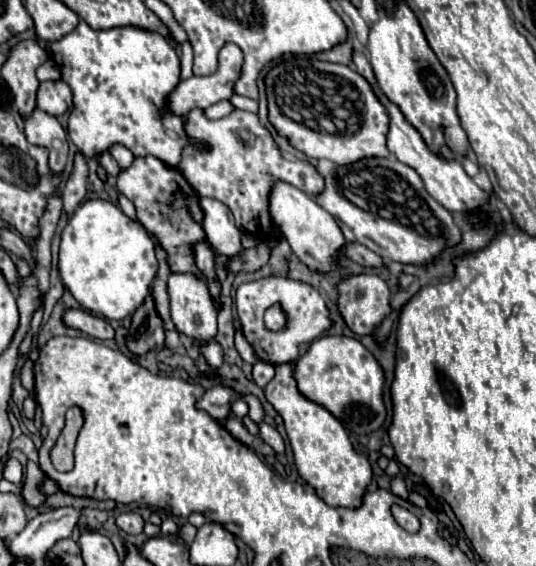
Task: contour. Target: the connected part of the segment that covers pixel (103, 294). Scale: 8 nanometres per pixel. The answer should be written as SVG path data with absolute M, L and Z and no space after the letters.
M94 198L80 204L62 230L58 268L64 286L84 310L108 320L122 320L148 296L158 272L158 258L154 242L136 220L128 218L116 204Z

